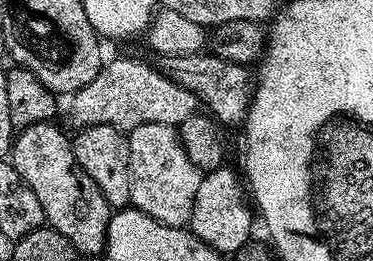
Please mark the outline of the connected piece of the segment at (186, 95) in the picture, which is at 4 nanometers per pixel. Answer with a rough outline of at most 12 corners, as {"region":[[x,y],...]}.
{"region":[[108,59],[70,100],[75,130],[177,126],[194,92],[143,60]]}

